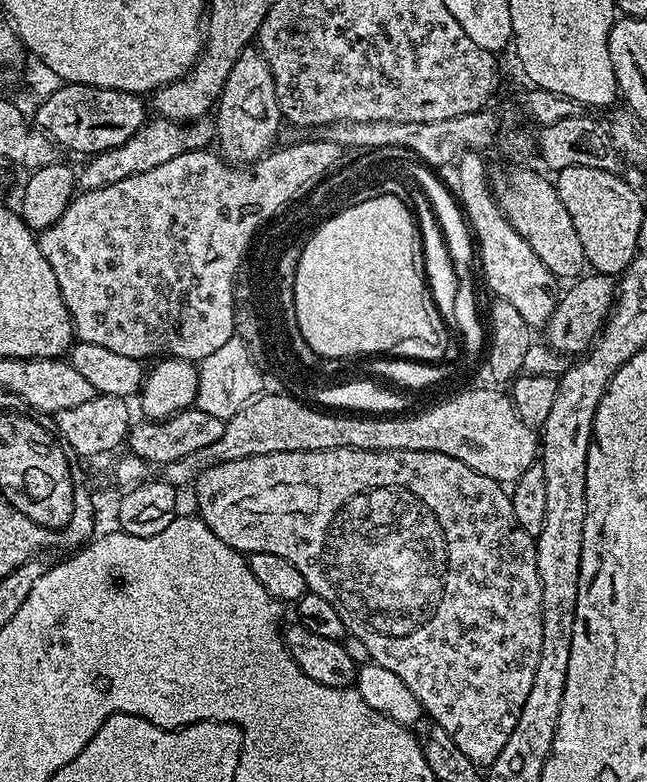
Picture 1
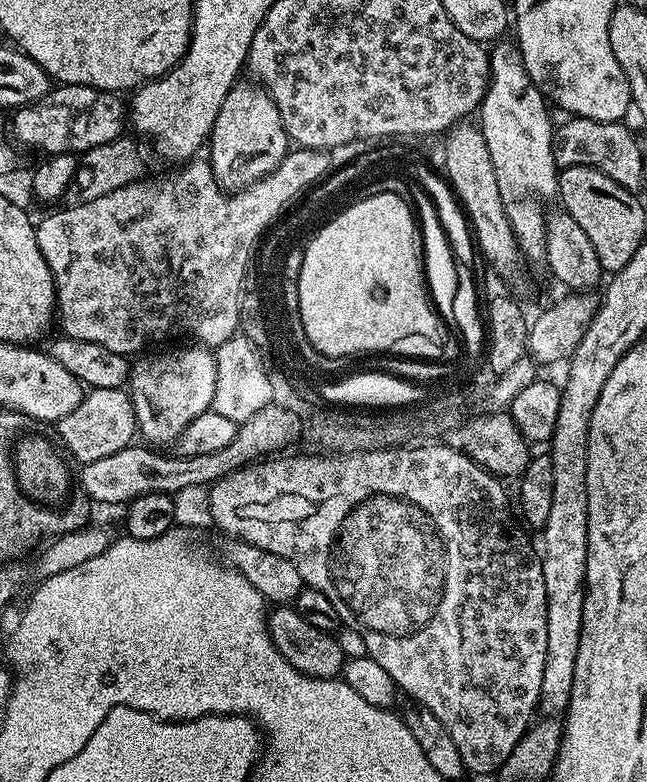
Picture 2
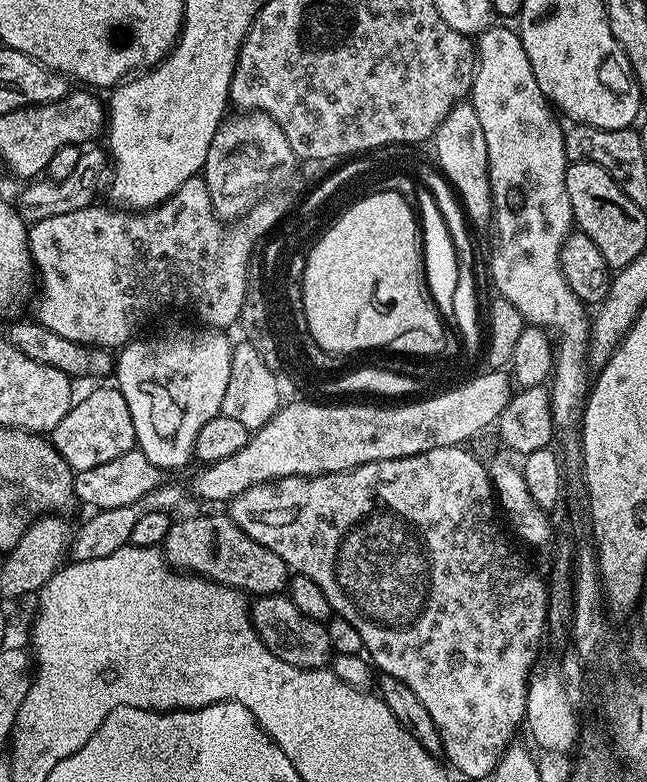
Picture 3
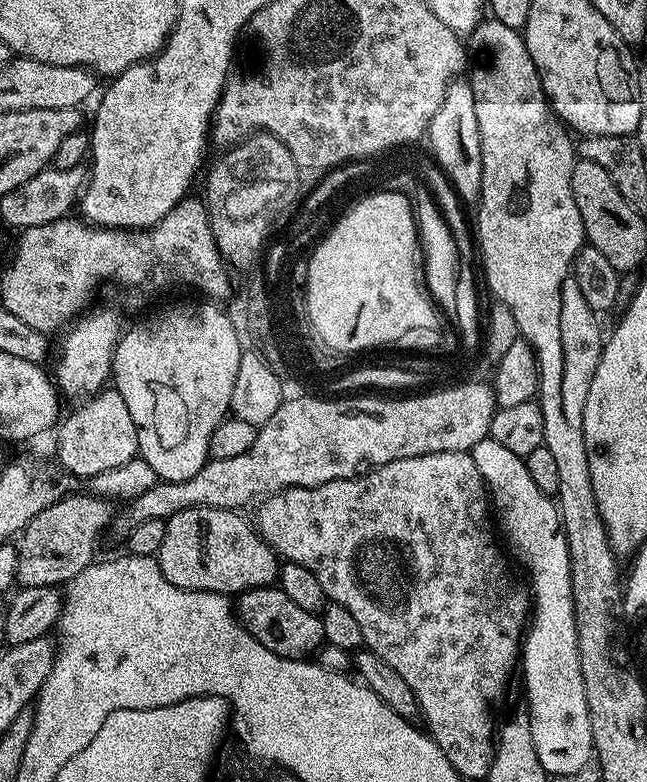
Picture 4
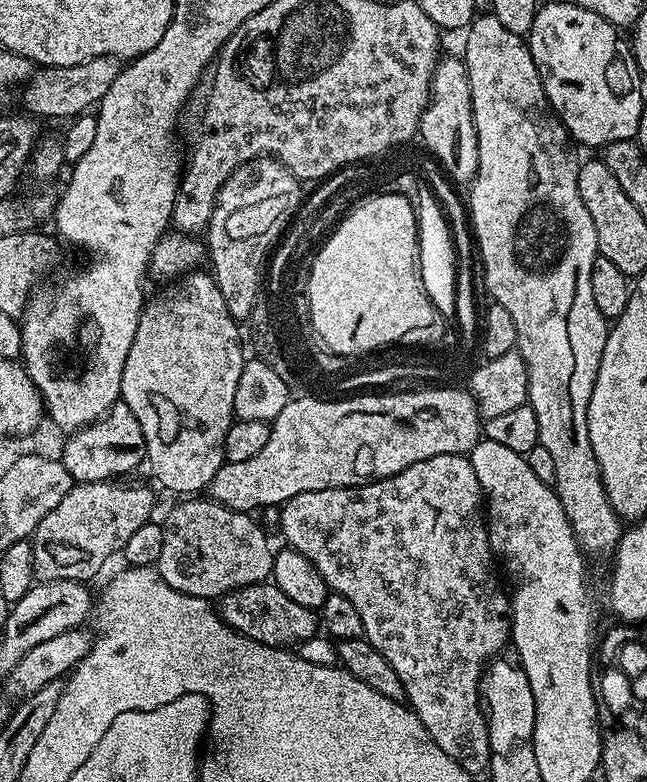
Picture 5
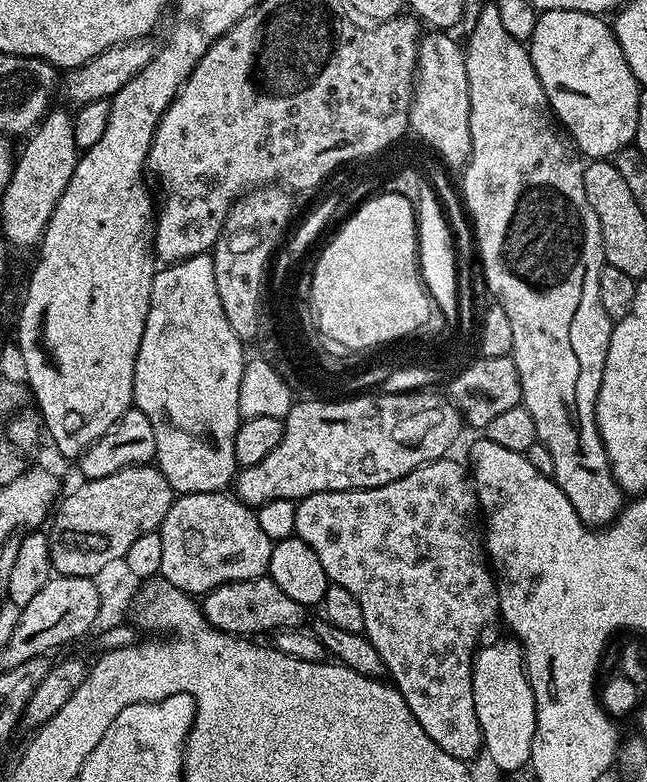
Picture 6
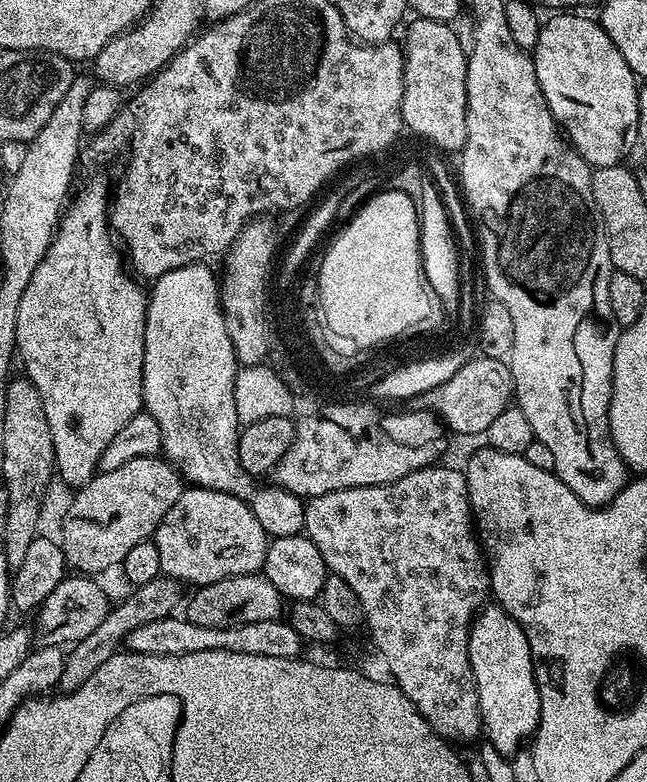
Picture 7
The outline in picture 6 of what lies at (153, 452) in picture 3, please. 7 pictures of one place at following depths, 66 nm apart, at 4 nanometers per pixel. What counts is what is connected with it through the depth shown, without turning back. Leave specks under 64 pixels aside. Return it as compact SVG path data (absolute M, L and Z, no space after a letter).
M204 253L202 255L191 256L191 258L181 261L175 261L174 263L165 265L160 269L157 269L155 274L155 278L152 279L151 284L151 300L150 300L150 309L147 311L146 316L146 329L144 329L142 334L142 342L139 343L138 354L136 355L135 360L135 372L134 372L134 384L132 386L132 394L133 394L133 403L135 407L138 407L144 414L146 414L146 418L150 419L150 424L154 431L154 440L155 440L155 454L156 454L156 467L166 478L168 483L173 490L173 493L184 495L186 493L212 493L218 491L225 491L228 487L233 483L233 480L236 477L238 471L238 465L236 459L234 458L234 438L237 434L237 430L240 428L240 421L242 419L240 414L240 407L238 406L238 391L241 390L241 380L242 374L244 373L244 365L246 363L246 350L242 347L242 342L239 340L238 336L234 332L234 328L230 326L230 322L226 319L226 312L222 307L222 302L219 301L218 290L215 285L215 277L214 277L214 264L212 257L209 253Z

